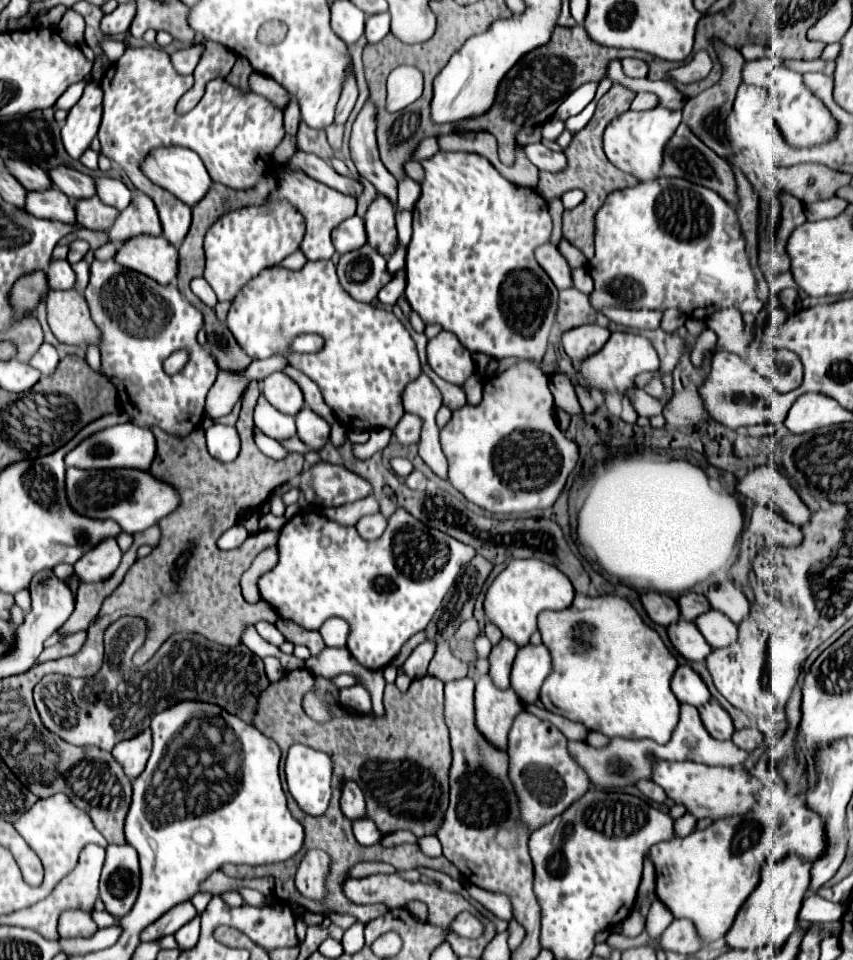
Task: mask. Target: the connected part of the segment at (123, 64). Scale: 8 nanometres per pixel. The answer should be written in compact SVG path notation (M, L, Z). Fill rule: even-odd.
M154 46L126 48L122 58L110 66L110 78L106 70L100 80L104 90L104 116L98 132L100 152L116 162L140 192L154 200L164 236L176 248L188 234L192 208L144 176L140 164L146 154L158 146L184 146L202 158L214 182L228 188L252 188L266 174L272 152L284 136L282 110L276 104L254 92L240 92L240 88L232 88L224 78L208 82L198 106L188 114L178 114L176 104L192 84L194 78L178 74L172 68L170 56Z

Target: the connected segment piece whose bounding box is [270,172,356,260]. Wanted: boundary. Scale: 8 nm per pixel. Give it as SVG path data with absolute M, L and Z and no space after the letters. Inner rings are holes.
M288 172L282 178L282 184L270 196L290 200L304 214L304 218L306 218L306 236L302 240L300 250L304 252L304 256L308 260L330 260L332 254L336 252L334 246L332 246L332 240L330 240L332 228L356 214L356 198L340 194L340 192L336 192L336 190L332 190L332 188L328 188L328 186L324 186L324 184L304 176L304 174Z

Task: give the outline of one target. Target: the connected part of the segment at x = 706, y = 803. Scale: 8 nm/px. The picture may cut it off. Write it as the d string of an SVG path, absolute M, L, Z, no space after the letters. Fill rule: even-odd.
M654 760L652 780L666 790L668 798L684 804L690 814L694 814L696 818L712 818L712 820L748 812L756 804L756 794L762 788L760 780L752 778L744 770L744 766L720 768L720 766L704 766L696 762Z

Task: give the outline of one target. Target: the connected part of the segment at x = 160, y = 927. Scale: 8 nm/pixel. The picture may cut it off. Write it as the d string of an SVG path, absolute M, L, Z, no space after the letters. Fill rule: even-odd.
M192 902L178 904L178 906L170 908L164 916L160 916L154 924L150 924L142 930L142 942L150 942L150 940L158 940L168 934L176 934L176 930L180 930L182 924L188 924L196 916L198 916L198 912L192 906Z

